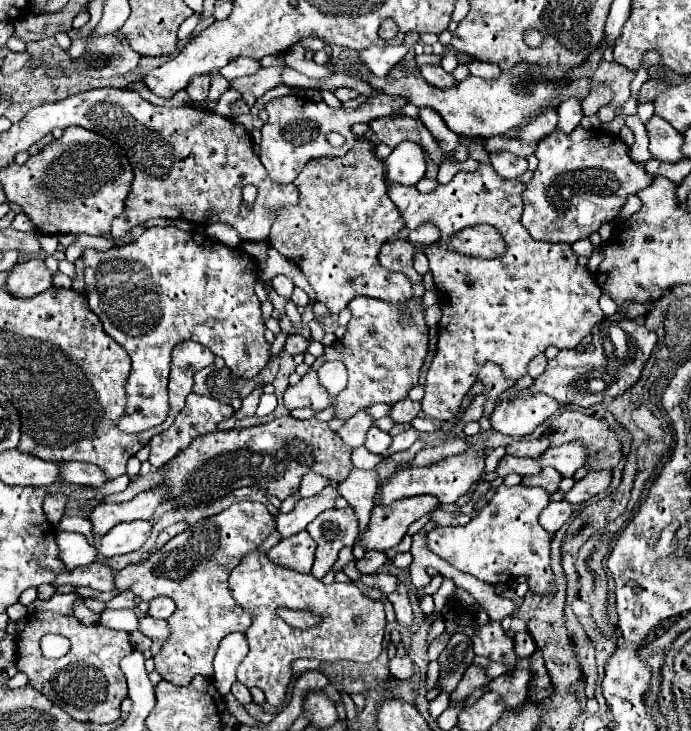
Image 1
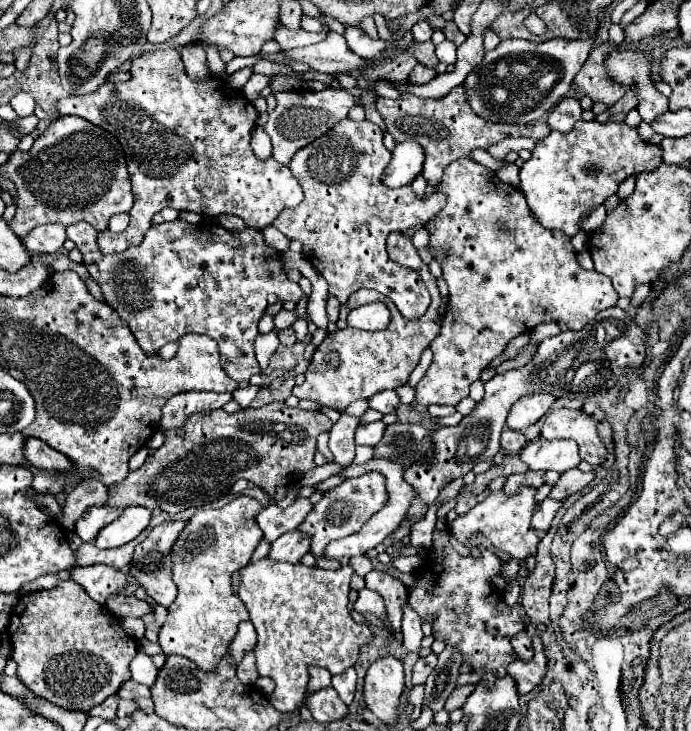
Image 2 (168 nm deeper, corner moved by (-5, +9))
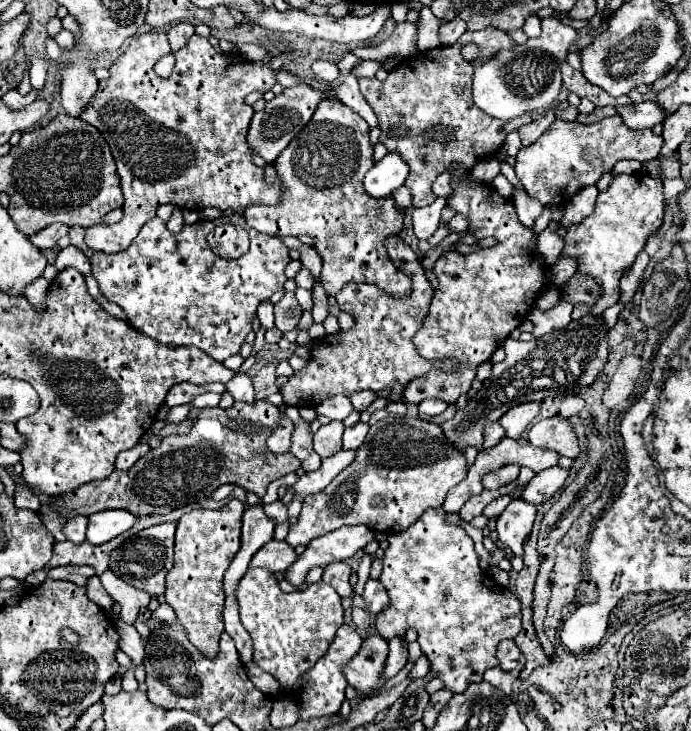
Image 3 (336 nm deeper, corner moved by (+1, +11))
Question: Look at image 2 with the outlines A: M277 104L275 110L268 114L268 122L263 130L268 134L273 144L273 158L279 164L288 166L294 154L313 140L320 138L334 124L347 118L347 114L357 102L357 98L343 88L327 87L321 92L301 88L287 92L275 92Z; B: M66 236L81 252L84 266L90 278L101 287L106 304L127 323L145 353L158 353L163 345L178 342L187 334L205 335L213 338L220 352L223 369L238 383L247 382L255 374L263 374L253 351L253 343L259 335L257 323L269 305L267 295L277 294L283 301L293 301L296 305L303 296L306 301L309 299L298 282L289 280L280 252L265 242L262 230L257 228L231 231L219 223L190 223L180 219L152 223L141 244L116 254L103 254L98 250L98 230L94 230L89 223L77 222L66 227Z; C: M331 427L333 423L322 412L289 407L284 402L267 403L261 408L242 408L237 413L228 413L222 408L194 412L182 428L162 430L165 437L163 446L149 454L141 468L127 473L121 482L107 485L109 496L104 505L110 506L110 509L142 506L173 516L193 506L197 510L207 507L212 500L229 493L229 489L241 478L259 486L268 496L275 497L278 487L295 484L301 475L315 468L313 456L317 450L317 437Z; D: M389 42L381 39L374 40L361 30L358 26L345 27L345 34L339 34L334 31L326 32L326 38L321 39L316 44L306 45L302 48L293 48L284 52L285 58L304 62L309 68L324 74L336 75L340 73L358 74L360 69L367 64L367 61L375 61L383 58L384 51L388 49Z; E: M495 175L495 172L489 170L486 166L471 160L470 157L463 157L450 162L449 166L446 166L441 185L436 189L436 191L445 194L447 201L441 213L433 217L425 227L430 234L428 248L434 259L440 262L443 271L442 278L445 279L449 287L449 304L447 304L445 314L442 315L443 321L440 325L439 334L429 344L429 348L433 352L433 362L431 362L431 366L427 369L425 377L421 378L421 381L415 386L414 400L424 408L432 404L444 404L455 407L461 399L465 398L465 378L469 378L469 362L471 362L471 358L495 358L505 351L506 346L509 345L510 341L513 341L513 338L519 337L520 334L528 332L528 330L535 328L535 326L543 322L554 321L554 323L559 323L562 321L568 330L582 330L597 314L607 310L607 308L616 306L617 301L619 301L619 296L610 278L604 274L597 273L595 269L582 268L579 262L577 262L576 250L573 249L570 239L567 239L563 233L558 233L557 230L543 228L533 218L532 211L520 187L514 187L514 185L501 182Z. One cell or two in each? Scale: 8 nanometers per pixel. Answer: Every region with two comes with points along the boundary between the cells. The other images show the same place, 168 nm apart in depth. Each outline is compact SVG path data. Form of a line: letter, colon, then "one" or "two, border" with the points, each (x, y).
A: one
B: one
C: one
D: two, border (342, 35), (345, 44), (358, 56), (367, 60)
E: one

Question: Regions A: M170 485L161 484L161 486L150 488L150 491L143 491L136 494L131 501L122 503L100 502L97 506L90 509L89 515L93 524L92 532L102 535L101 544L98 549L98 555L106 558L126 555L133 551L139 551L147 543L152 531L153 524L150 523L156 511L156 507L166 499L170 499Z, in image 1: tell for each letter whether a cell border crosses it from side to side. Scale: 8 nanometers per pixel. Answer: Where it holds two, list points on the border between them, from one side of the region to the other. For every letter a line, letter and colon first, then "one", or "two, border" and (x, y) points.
A: two, border (148, 521), (140, 519), (122, 521), (112, 526), (102, 535)

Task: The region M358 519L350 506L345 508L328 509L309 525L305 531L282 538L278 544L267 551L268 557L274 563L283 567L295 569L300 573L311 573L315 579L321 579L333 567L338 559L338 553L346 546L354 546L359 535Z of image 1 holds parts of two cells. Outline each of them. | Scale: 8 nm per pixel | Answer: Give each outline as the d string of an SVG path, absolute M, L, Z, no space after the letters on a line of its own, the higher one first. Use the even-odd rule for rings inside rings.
M350 506L328 509L309 525L306 530L316 541L315 561L311 567L315 579L321 579L333 567L338 553L346 546L354 546L359 535L358 519Z
M305 530L291 537L282 538L267 551L267 554L270 560L283 567L295 569L300 573L311 573L316 549L316 541L308 534L308 530Z

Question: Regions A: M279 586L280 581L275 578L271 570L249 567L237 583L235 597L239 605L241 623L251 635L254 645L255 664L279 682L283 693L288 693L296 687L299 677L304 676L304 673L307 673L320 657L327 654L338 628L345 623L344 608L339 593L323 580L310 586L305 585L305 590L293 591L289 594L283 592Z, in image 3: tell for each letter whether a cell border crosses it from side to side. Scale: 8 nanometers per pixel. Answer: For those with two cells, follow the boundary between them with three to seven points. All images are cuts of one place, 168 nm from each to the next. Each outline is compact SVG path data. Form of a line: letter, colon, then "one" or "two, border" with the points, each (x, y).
A: one

